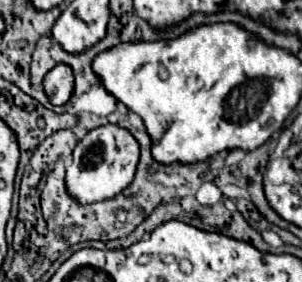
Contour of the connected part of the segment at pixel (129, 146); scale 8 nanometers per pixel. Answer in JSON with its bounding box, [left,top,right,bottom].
[67,124,139,204]

